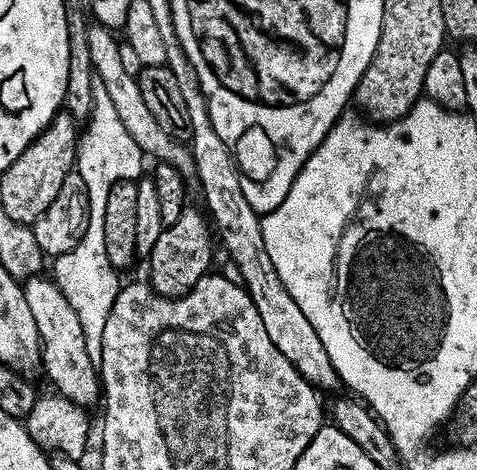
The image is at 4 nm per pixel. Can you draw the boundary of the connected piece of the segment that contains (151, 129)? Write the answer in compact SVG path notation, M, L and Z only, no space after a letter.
M92 25L88 28L90 61L95 78L100 79L106 87L107 95L114 104L115 112L126 127L126 132L137 142L138 149L144 152L145 156L161 163L169 163L178 171L185 181L191 180L196 174L196 166L192 164L192 152L183 142L170 139L166 133L162 133L162 125L154 121L146 101L142 101L142 89L138 89L136 77L126 74L121 64L118 49L121 40L116 39L109 28L99 25Z

